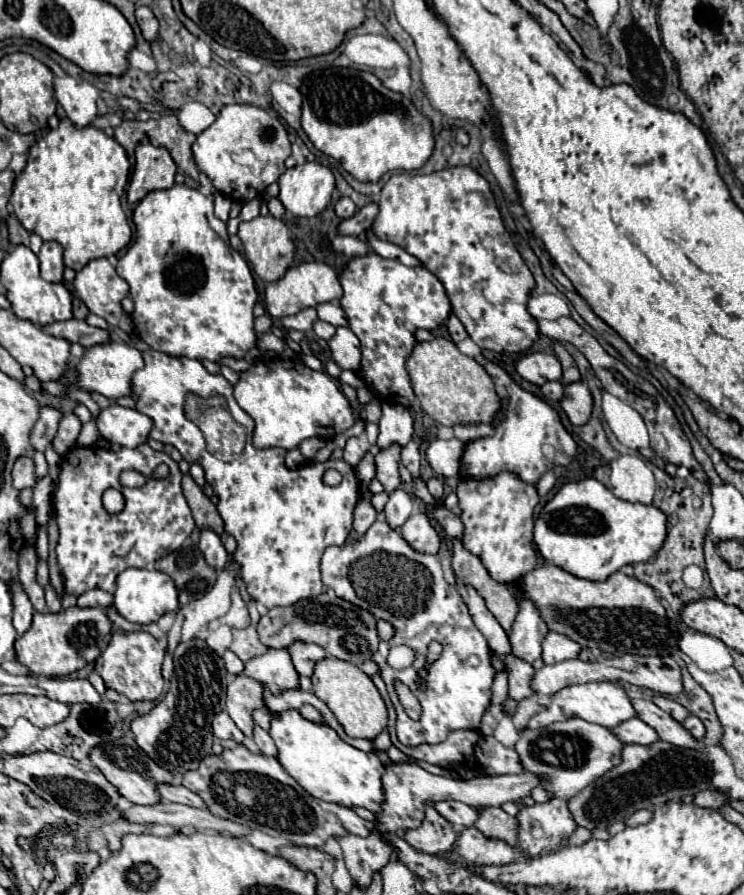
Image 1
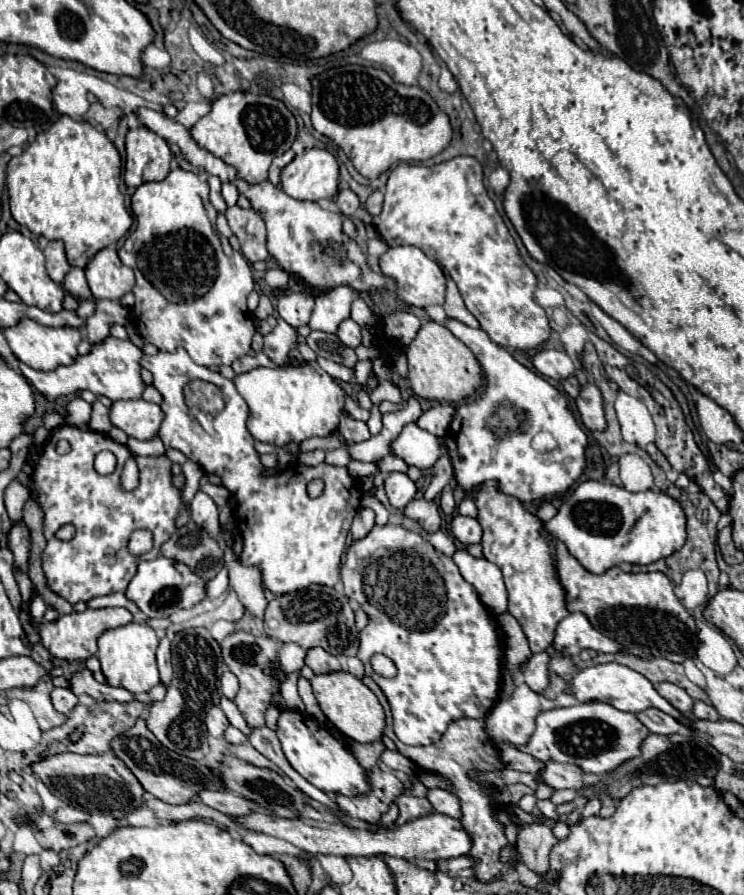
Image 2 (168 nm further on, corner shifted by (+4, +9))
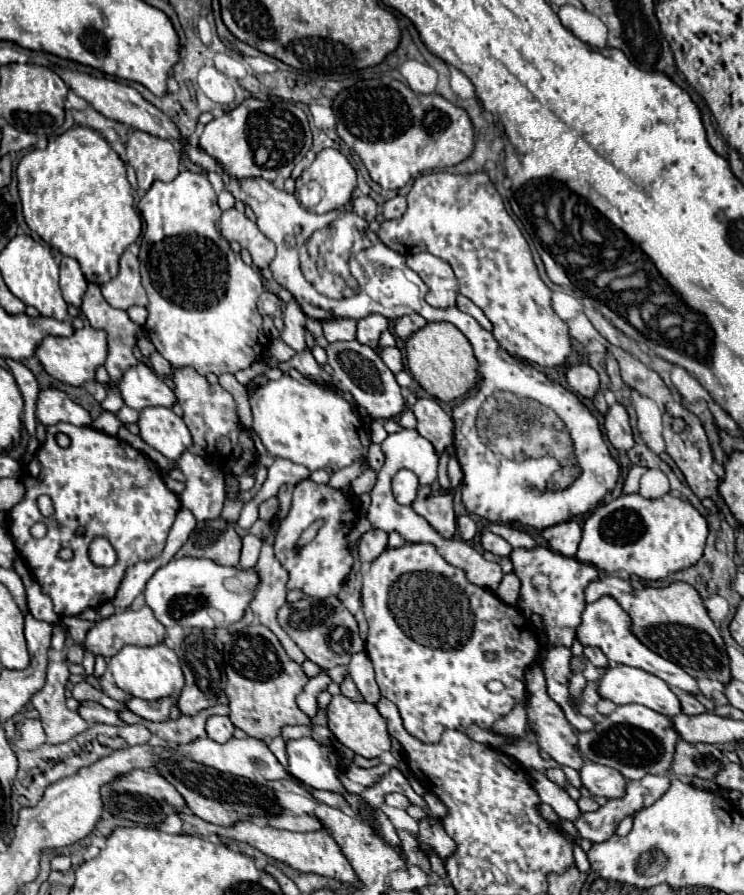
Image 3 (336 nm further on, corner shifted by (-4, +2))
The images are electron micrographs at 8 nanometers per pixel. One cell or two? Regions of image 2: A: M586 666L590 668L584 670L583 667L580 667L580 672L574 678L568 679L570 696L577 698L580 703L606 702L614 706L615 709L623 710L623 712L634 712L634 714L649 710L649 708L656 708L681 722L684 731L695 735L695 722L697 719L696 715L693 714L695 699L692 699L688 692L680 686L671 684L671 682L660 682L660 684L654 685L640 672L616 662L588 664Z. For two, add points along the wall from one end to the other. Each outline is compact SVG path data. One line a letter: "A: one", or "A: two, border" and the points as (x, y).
A: two, border (655, 685), (655, 689), (672, 705), (685, 713), (692, 712)

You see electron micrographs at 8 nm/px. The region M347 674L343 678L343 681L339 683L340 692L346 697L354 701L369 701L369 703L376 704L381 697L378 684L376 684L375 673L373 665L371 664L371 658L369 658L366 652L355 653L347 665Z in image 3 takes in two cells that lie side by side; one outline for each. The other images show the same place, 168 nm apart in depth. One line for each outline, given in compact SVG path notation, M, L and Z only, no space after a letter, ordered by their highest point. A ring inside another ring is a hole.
M366 652L355 653L347 665L347 674L354 680L356 688L362 694L363 700L376 704L381 697L371 658Z
M346 674L346 677L343 678L343 681L339 683L340 692L346 697L354 701L363 701L362 694L356 688L354 680L350 677L350 674Z

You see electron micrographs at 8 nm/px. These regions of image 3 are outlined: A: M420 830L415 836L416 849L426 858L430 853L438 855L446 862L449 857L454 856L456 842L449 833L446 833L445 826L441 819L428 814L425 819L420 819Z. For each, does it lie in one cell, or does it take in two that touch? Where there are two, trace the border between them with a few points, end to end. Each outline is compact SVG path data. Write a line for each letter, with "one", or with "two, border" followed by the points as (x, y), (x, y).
A: one

